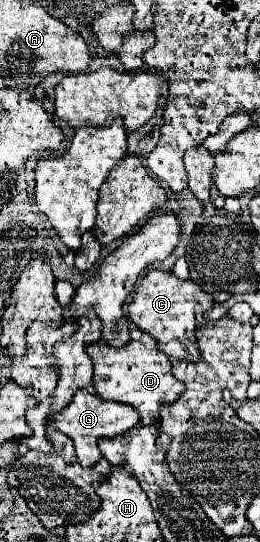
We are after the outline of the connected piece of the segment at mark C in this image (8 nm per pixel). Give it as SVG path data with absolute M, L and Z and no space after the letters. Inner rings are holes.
M148 270L142 282L138 284L132 302L128 304L128 318L146 334L150 334L158 348L170 356L170 358L188 358L198 360L198 344L196 344L196 318L194 308L202 306L204 310L210 310L214 306L212 296L202 292L198 284L192 280L180 280L172 272L164 270ZM200 296L200 302L196 302Z

